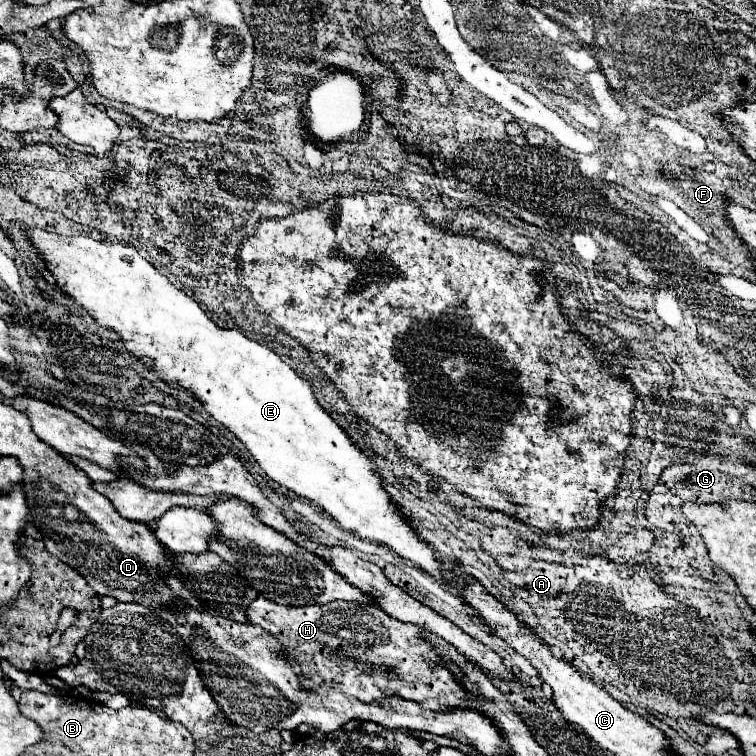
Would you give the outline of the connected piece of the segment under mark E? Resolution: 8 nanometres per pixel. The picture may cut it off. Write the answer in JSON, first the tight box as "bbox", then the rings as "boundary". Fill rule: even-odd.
{"bbox":[26,228,446,584],"boundary":[[[26,228],[26,236],[36,248],[38,258],[44,262],[44,268],[52,276],[54,284],[66,296],[74,298],[74,302],[84,308],[100,326],[114,330],[122,340],[126,352],[154,370],[164,384],[184,390],[194,400],[198,400],[216,422],[220,422],[234,438],[238,438],[246,446],[246,450],[270,480],[328,512],[344,530],[350,530],[364,540],[388,546],[398,556],[418,564],[440,584],[446,584],[442,578],[442,564],[434,556],[432,546],[422,542],[416,536],[416,530],[392,506],[392,498],[382,488],[381,477],[374,462],[344,434],[344,430],[330,418],[330,414],[320,408],[310,384],[300,378],[268,346],[246,338],[244,334],[240,334],[240,330],[216,326],[214,320],[208,318],[206,312],[198,306],[198,302],[178,290],[166,274],[146,262],[132,246],[106,244],[88,236],[64,238],[38,228]]]}

